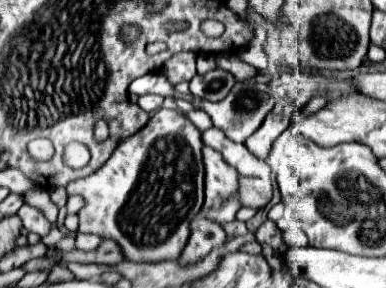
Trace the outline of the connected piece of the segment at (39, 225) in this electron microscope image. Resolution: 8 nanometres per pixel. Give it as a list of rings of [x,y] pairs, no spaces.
[[[27,203],[19,209],[17,215],[19,215],[19,219],[23,221],[23,227],[25,227],[27,231],[37,233],[39,237],[45,237],[45,235],[49,233],[49,229],[51,229],[51,223],[43,217],[43,213],[41,213],[39,209],[27,205]]]

